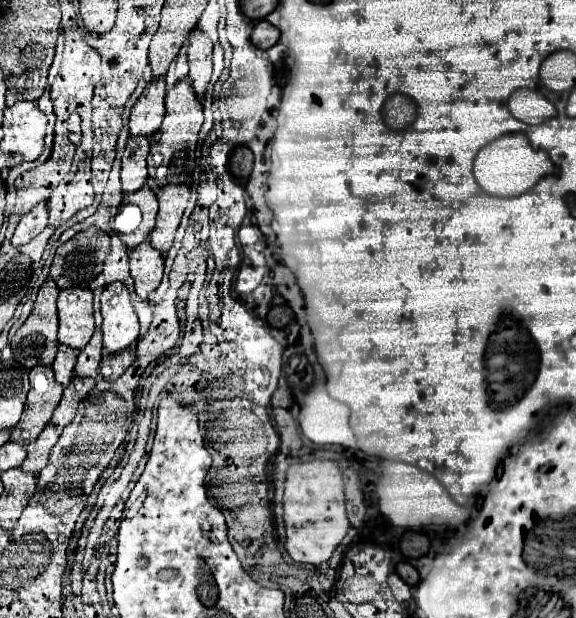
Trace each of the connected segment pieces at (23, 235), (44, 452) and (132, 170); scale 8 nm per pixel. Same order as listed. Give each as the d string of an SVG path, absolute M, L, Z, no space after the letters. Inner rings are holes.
M40 202L36 208L32 208L28 214L22 216L14 236L12 236L12 246L22 246L28 244L34 236L38 236L48 220L48 206L46 202Z
M46 424L46 428L42 430L42 434L36 438L36 442L32 442L32 444L26 446L28 456L26 456L24 464L22 464L22 470L38 474L48 464L50 450L56 444L58 436L60 436L60 430L56 426L52 426L52 424Z
M128 138L124 156L122 156L122 190L124 194L132 194L138 188L142 188L142 184L148 178L148 170L146 170L146 156L150 152L148 146L148 138L140 138L140 140L132 140Z

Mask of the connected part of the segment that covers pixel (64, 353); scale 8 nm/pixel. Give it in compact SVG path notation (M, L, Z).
M60 344L60 346L58 346L56 360L54 360L54 364L52 364L56 382L60 382L62 386L66 386L66 384L72 380L72 376L74 376L74 364L76 364L76 354L74 354L74 350Z

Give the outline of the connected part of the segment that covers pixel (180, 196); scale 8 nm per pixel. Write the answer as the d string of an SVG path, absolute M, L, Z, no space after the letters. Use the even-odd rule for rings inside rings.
M168 184L168 188L158 190L158 216L156 216L156 226L150 234L150 244L156 248L160 254L166 254L172 246L176 228L180 226L182 214L188 204L190 190L184 184Z

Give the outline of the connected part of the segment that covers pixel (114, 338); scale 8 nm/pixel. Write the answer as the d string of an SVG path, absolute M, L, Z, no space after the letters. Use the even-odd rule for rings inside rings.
M112 282L110 286L106 286L100 296L100 304L104 318L104 350L108 354L116 354L130 348L138 338L140 326L126 286L122 282Z

